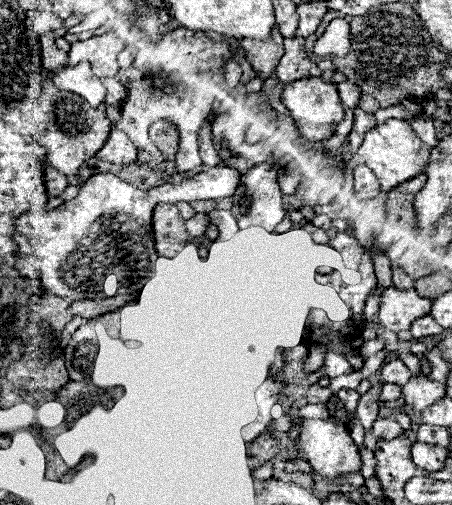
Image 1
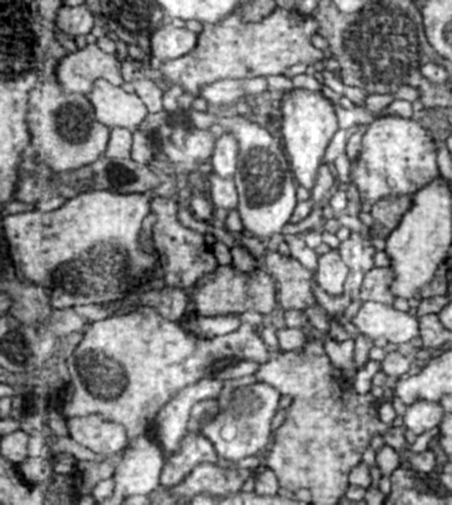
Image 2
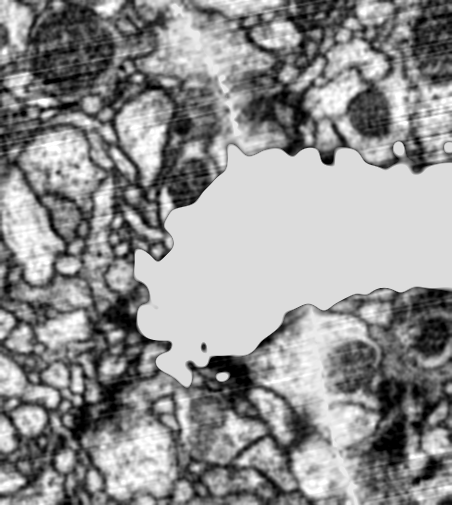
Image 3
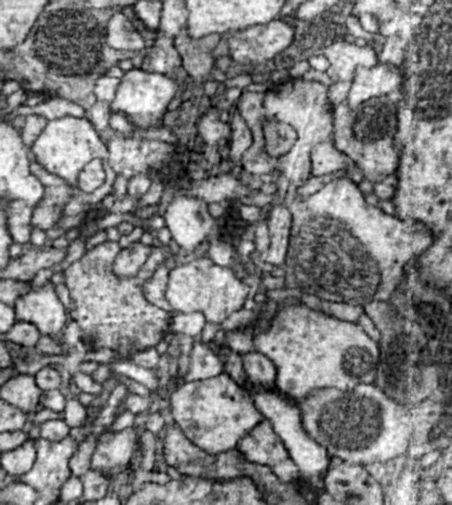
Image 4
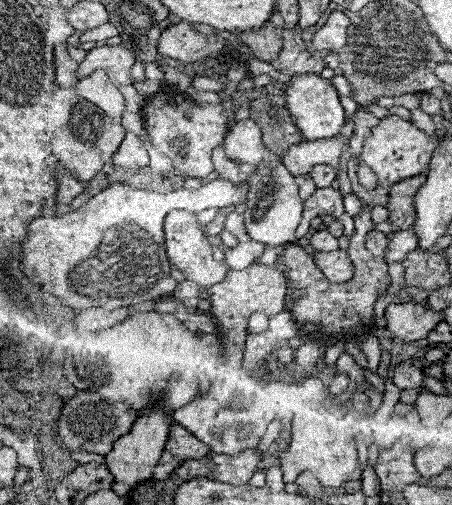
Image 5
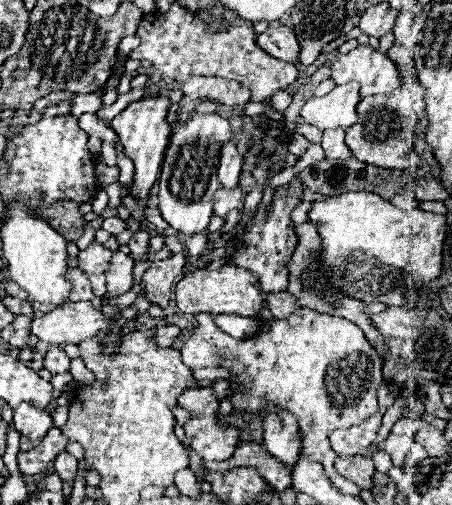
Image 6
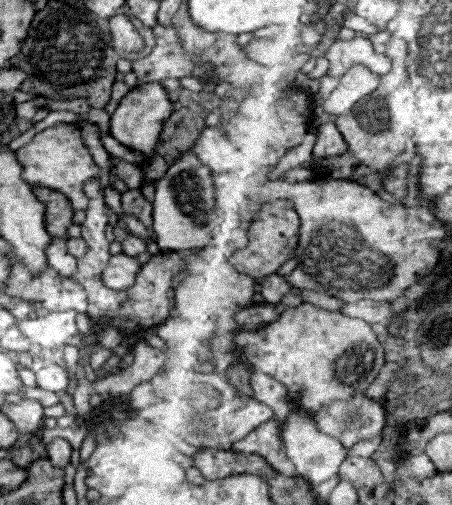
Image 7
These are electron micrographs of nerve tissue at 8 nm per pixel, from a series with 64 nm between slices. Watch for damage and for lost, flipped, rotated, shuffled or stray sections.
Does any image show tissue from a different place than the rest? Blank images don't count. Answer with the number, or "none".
none

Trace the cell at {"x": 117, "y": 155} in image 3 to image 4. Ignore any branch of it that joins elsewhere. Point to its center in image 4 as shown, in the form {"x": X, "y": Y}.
{"x": 137, "y": 188}

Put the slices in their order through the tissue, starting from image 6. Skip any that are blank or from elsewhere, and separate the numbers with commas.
6, 2, 3, 7, 5, 1, 4

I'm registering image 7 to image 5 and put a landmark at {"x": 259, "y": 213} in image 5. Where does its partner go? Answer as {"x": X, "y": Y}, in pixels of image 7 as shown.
{"x": 199, "y": 219}

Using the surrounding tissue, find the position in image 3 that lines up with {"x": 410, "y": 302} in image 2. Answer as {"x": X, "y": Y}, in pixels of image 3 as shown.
{"x": 44, "y": 309}

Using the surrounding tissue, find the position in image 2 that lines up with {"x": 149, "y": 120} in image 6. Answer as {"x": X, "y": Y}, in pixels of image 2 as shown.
{"x": 302, "y": 120}

